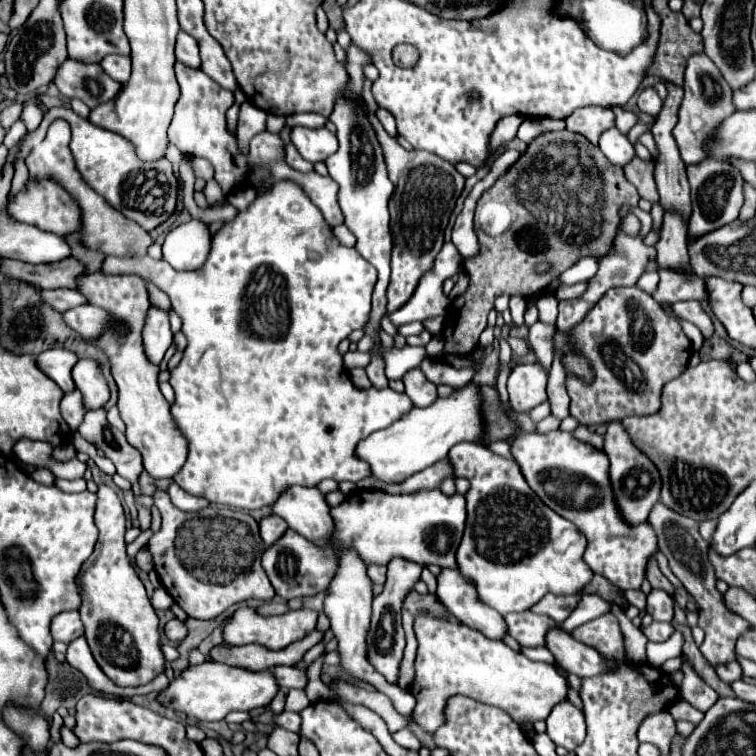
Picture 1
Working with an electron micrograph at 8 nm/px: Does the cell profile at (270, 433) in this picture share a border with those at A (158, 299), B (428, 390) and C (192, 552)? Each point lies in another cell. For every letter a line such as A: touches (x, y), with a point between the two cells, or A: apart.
A: touches (162, 290)
B: touches (409, 399)
C: touches (219, 504)

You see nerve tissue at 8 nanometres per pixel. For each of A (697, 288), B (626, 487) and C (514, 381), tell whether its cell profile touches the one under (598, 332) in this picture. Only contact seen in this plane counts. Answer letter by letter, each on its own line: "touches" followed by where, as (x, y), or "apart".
A: touches (655, 298)
B: touches (614, 419)
C: apart

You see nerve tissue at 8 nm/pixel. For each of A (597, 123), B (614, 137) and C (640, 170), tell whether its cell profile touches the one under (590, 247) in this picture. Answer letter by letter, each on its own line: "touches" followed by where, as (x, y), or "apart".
A: touches (582, 135)
B: touches (607, 158)
C: touches (631, 183)

